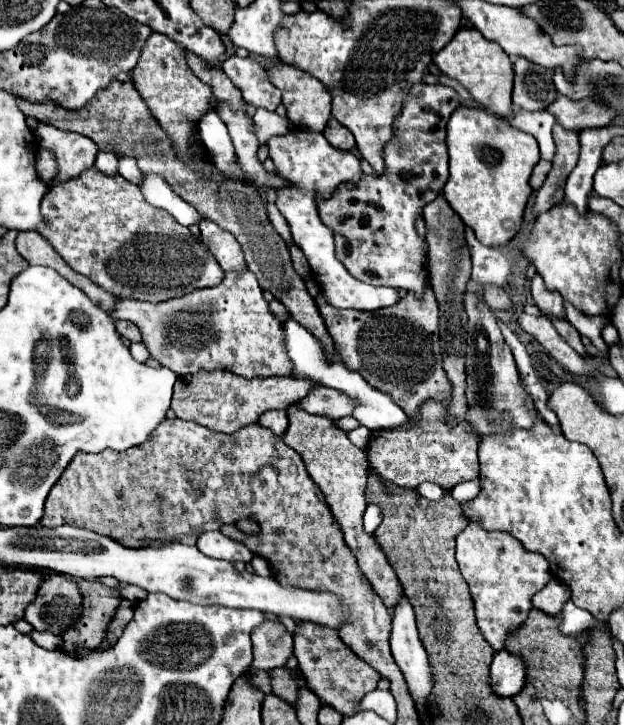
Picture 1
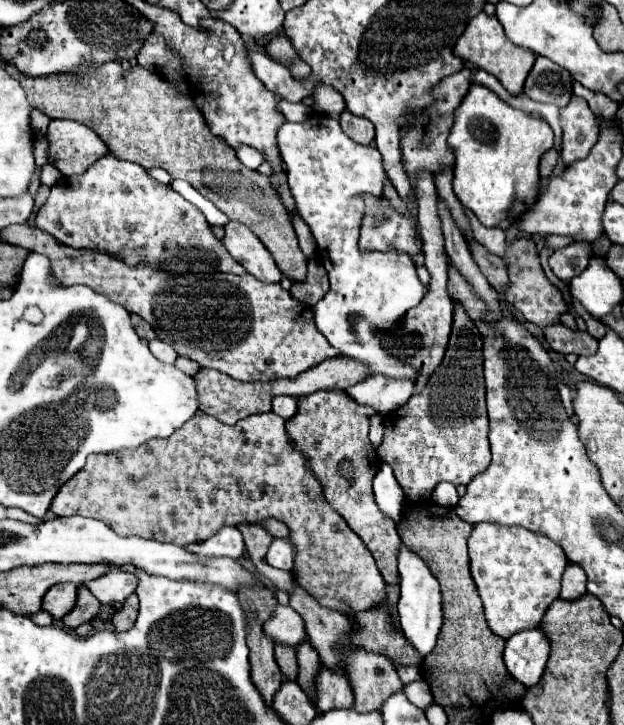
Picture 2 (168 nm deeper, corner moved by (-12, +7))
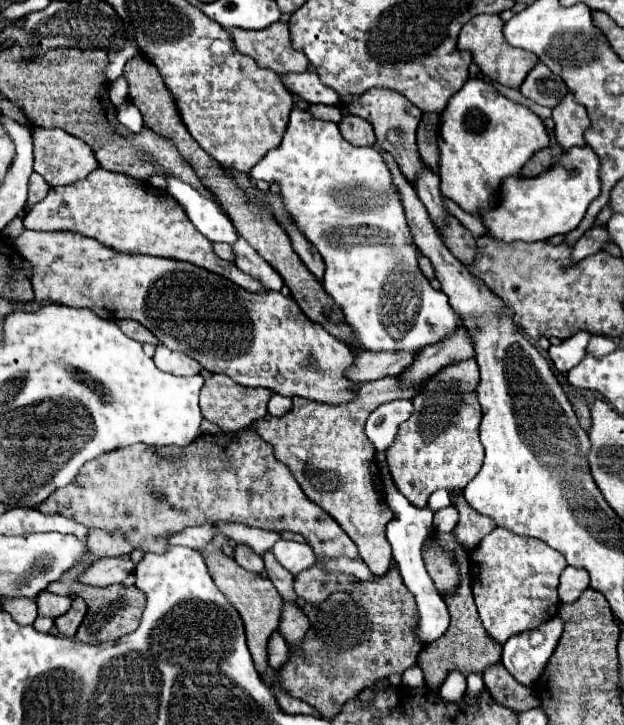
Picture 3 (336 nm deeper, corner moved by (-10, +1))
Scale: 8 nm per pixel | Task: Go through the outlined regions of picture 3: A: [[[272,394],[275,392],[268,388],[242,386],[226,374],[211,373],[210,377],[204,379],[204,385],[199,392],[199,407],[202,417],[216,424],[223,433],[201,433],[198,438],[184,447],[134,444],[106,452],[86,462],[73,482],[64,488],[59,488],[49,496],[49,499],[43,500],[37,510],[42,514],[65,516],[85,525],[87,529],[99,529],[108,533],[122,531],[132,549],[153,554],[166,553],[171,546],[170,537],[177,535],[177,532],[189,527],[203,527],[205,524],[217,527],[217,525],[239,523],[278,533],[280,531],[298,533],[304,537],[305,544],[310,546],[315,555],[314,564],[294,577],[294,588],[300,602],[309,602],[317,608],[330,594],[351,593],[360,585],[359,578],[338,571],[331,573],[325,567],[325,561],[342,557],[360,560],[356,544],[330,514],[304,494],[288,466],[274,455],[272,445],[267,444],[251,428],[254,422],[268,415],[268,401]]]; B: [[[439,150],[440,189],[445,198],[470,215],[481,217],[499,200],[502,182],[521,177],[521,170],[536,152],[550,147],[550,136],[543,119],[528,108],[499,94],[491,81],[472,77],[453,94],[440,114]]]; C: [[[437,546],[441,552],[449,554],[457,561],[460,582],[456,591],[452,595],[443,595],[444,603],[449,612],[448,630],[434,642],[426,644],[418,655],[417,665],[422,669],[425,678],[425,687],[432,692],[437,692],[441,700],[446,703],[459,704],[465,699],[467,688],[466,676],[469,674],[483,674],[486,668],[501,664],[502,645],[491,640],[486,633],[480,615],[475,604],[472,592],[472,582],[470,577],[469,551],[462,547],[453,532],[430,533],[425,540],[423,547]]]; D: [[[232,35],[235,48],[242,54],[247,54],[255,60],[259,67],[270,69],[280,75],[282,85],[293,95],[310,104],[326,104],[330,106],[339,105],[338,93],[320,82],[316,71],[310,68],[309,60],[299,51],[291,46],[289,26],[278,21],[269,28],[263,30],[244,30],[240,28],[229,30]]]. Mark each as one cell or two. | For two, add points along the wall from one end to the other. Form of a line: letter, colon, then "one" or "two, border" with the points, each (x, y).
A: two, border (250, 428), (246, 427), (236, 432), (223, 433)
B: one
C: two, border (465, 677), (454, 669), (443, 680), (438, 691)
D: two, border (310, 68), (301, 72), (288, 72), (280, 75)

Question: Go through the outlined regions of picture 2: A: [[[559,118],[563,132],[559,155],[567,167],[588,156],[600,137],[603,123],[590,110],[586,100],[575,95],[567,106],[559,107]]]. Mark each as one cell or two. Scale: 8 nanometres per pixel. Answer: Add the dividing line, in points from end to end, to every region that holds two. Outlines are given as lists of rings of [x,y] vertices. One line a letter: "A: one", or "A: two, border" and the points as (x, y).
A: one

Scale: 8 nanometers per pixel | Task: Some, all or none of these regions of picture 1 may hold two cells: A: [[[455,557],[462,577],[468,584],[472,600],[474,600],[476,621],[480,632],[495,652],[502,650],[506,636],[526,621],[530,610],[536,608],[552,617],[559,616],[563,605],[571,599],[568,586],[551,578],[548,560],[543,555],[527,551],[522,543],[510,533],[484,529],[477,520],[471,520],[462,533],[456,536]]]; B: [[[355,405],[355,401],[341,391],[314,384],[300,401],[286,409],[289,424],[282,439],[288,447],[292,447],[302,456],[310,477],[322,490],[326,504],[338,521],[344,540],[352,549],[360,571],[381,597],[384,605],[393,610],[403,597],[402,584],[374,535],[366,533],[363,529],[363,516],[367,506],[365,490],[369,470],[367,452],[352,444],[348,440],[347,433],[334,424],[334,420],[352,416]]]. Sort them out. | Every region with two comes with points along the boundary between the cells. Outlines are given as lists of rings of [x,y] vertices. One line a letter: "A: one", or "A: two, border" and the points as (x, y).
A: two, border (551, 578), (531, 597), (530, 601), (533, 607)
B: two, border (294, 404), (308, 412), (327, 416), (333, 420)

